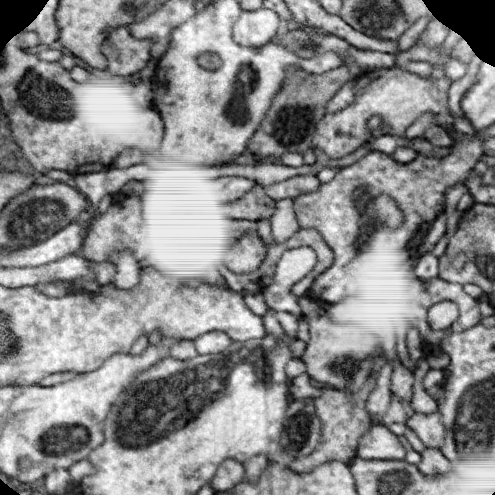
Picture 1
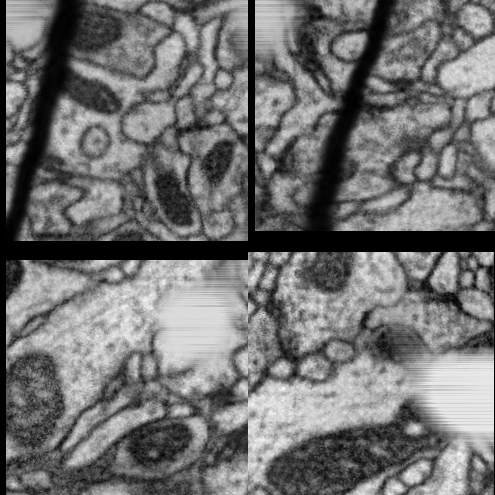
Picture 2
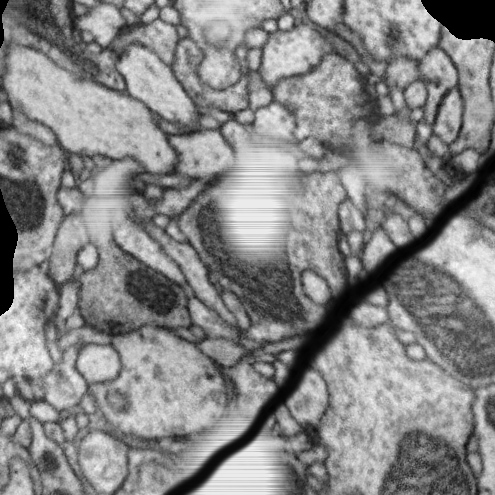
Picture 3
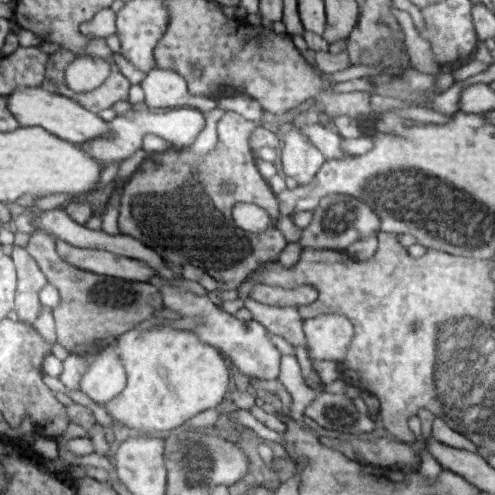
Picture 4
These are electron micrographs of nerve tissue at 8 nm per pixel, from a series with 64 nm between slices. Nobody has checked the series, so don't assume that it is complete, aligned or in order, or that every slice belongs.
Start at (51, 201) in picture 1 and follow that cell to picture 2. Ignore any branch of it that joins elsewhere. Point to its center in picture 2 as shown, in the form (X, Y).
(159, 449)

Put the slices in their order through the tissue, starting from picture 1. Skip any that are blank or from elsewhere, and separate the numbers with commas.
1, 2, 3, 4

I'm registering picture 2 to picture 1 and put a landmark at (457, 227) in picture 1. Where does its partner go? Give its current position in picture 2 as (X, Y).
(383, 79)

